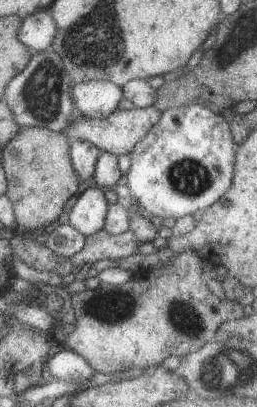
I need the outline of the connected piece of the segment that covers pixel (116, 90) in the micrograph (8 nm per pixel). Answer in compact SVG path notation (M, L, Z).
M102 80L74 84L70 90L73 104L85 118L104 119L119 107L121 87Z

